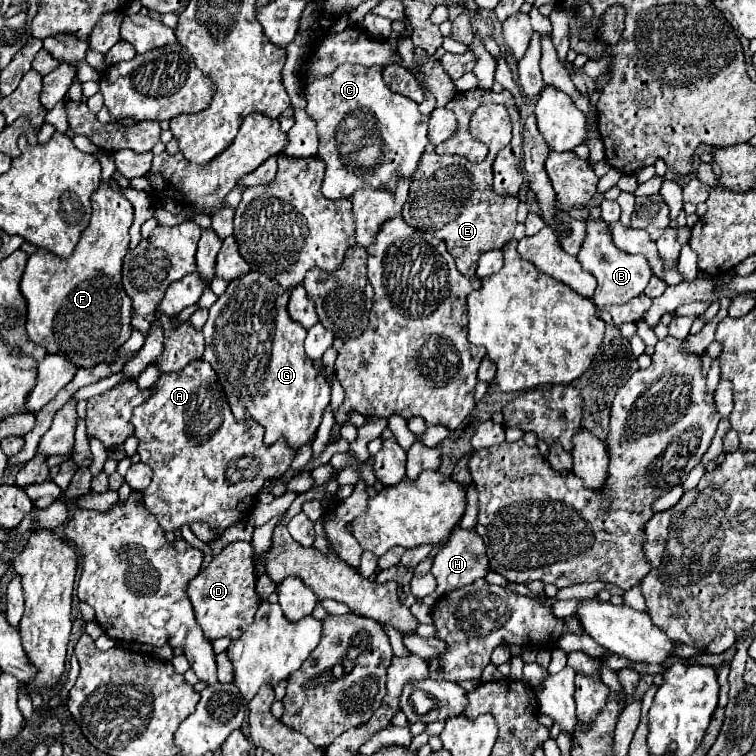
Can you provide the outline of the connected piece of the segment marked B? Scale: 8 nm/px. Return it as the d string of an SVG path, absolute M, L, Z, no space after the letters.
M588 219L586 229L588 229L588 235L586 235L586 241L584 241L584 245L582 245L580 253L578 253L578 261L598 281L596 293L594 293L596 305L600 309L606 309L606 307L612 307L612 305L624 305L632 297L640 295L644 291L644 287L648 285L650 277L652 277L652 269L648 267L646 257L630 255L630 253L624 253L624 251L616 249L612 239L610 239L608 225L604 221Z

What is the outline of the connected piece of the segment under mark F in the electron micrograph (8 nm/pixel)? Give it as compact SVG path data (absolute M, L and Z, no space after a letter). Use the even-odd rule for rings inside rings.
M100 183L100 191L92 195L92 219L88 231L80 237L72 257L58 259L44 249L30 255L20 281L20 291L28 305L28 341L44 347L50 355L68 359L76 367L94 367L114 359L116 351L132 333L132 299L120 281L132 219L134 209L130 201L122 197L120 187L116 183Z

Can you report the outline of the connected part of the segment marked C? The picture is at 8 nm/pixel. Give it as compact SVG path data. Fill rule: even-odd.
M340 65L340 69L336 69L336 73L332 73L332 77L322 77L320 81L314 81L312 85L304 87L304 95L306 95L306 113L316 121L316 127L318 127L318 139L320 139L320 147L318 147L318 155L326 161L326 177L324 177L324 183L322 183L322 193L324 197L328 199L342 199L342 197L352 197L356 191L360 189L384 189L384 187L390 187L394 189L398 185L398 179L412 179L414 173L418 171L418 165L420 165L420 157L424 153L424 147L428 145L428 117L420 115L418 111L418 103L414 103L412 99L404 97L404 95L398 95L398 93L392 93L384 81L382 81L382 67L360 67L360 65Z

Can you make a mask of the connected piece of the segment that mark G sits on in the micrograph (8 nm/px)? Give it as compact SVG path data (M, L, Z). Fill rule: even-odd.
M250 271L244 277L230 281L224 295L220 295L212 305L210 317L202 329L206 339L204 359L216 371L218 383L226 393L236 421L242 423L246 415L250 415L266 429L266 445L274 445L278 439L284 439L298 453L302 445L308 445L316 437L322 415L330 403L330 385L316 373L312 361L306 357L304 339L308 331L288 317L286 305L288 291L280 289L280 285L276 285L270 277L264 277L264 273Z

